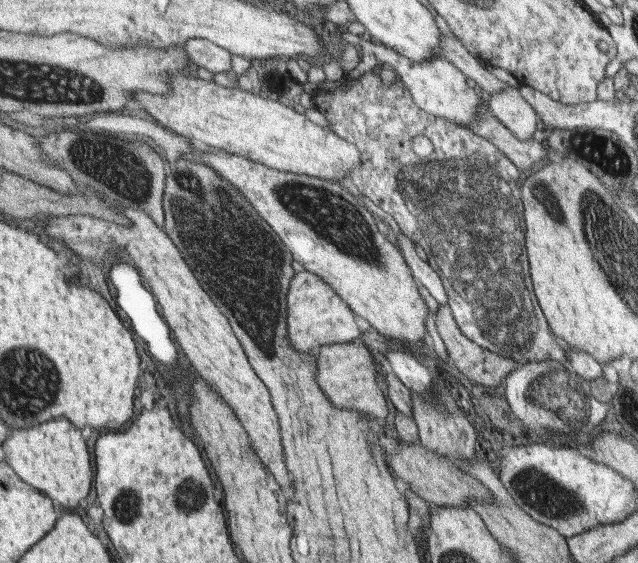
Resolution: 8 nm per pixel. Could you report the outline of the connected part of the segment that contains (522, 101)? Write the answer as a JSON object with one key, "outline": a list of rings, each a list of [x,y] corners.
{"outline":[[[507,85],[501,93],[486,95],[490,111],[519,139],[538,138],[537,115],[531,104],[521,95],[520,86]]]}

